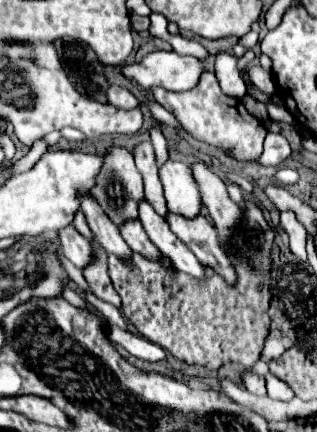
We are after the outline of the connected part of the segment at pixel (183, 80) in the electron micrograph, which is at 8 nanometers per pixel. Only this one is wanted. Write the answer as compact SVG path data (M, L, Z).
M156 50L144 56L142 62L132 62L120 68L126 80L138 82L142 88L166 88L172 92L184 92L196 86L204 66L198 58L178 56L176 52Z

